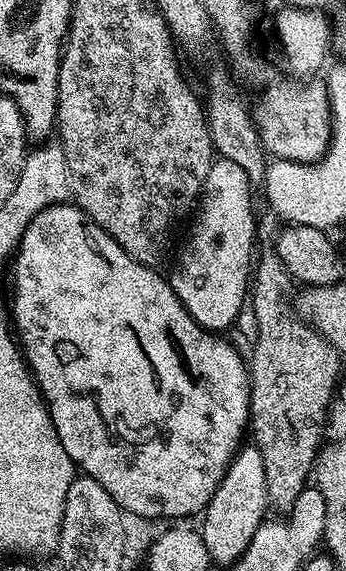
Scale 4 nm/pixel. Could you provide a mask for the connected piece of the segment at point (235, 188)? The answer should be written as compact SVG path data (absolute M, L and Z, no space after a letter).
M218 157L210 162L210 170L202 184L202 196L196 202L198 218L190 229L190 238L174 265L174 270L168 273L172 291L181 299L183 307L192 315L192 319L200 327L211 331L226 331L238 317L242 309L242 300L248 297L248 282L252 277L252 258L256 246L256 212L250 202L252 183L244 175L244 167L232 163L227 157Z

